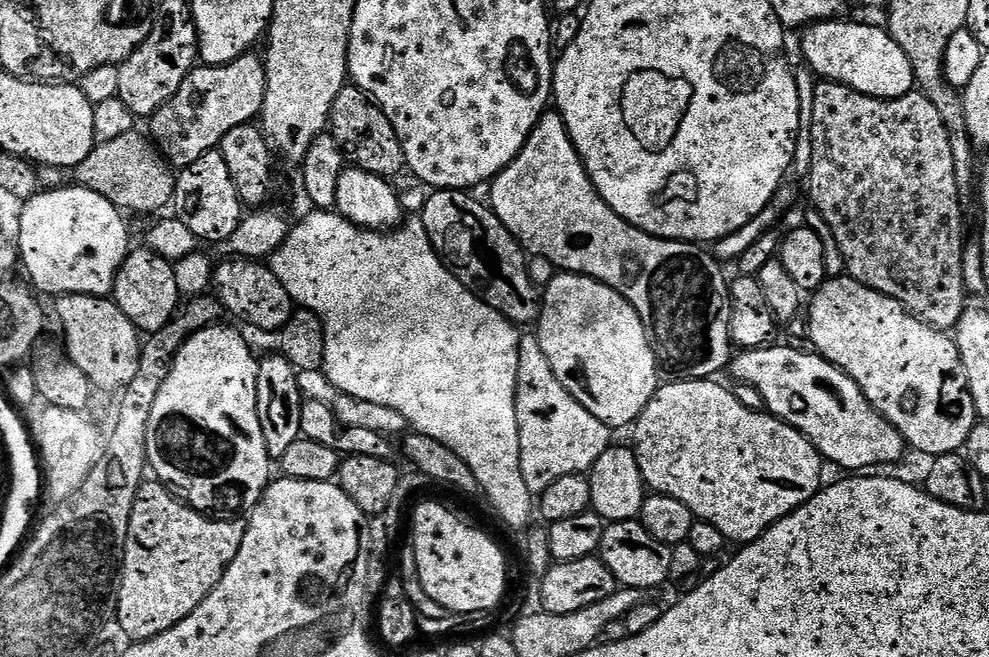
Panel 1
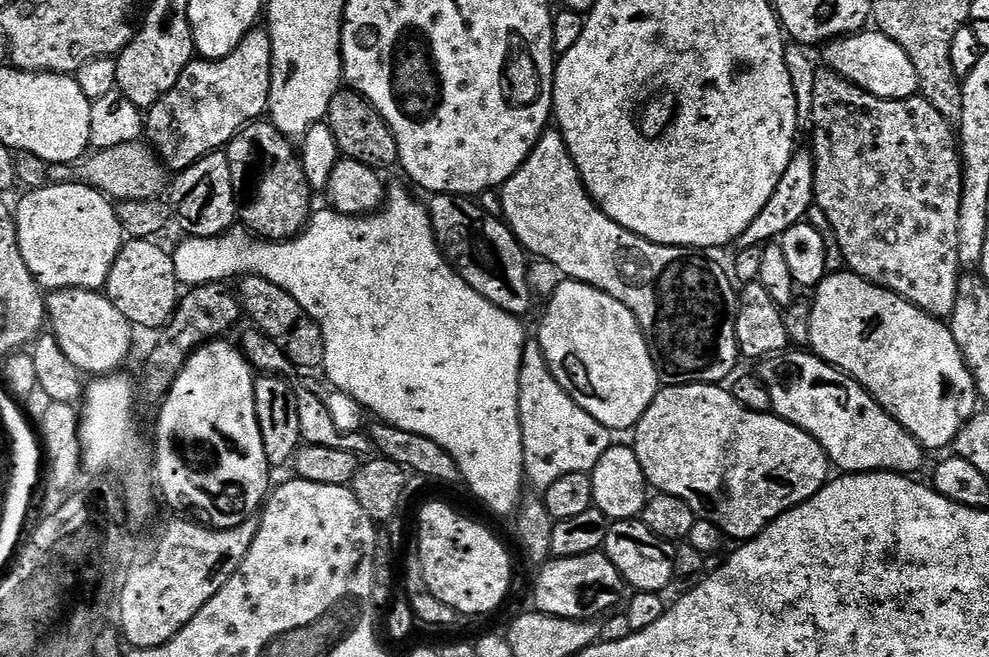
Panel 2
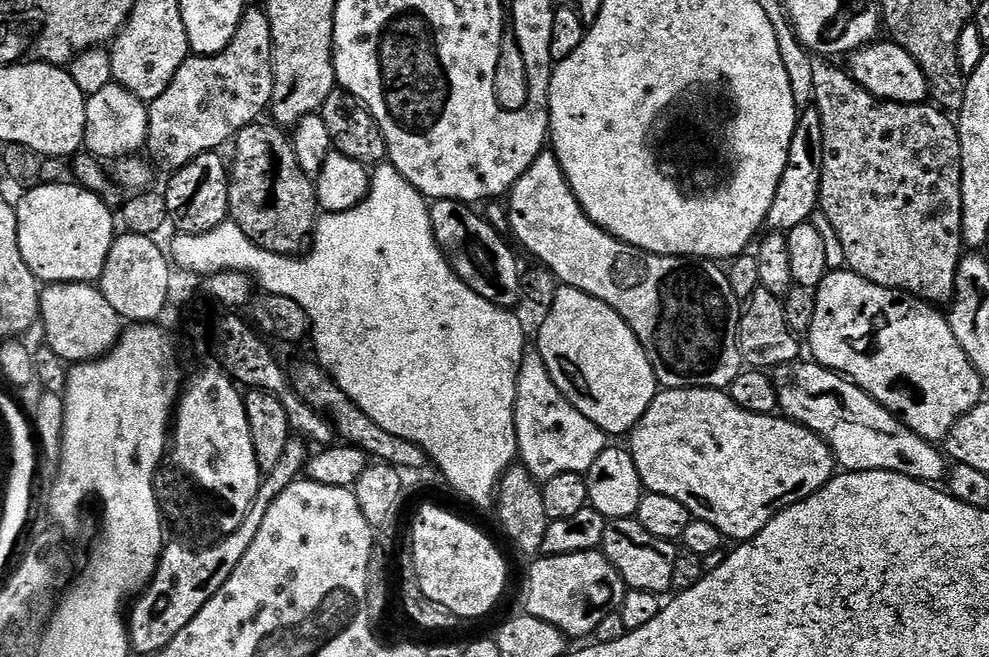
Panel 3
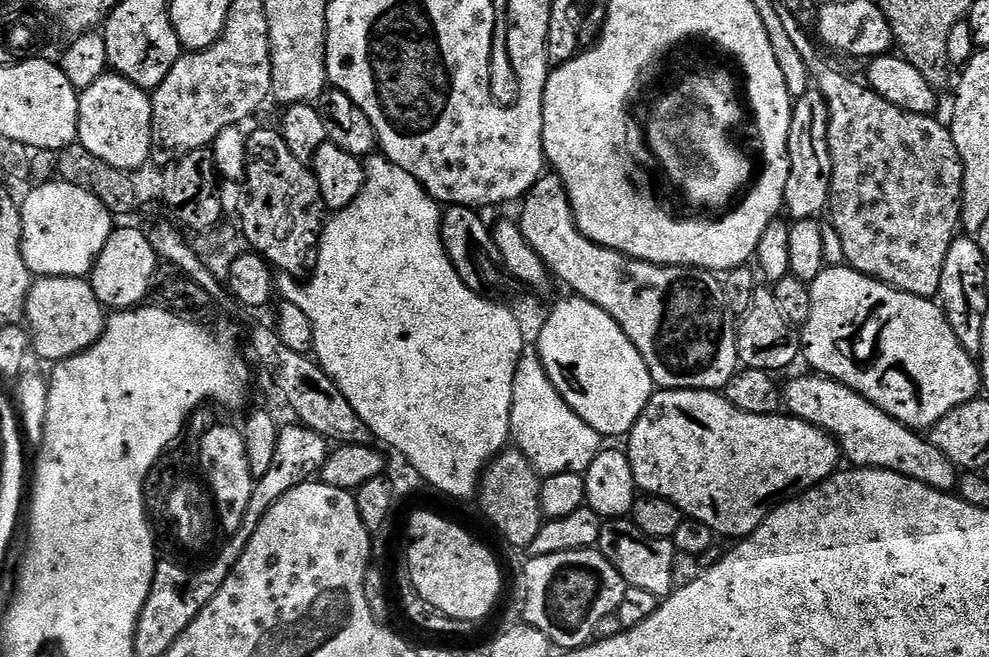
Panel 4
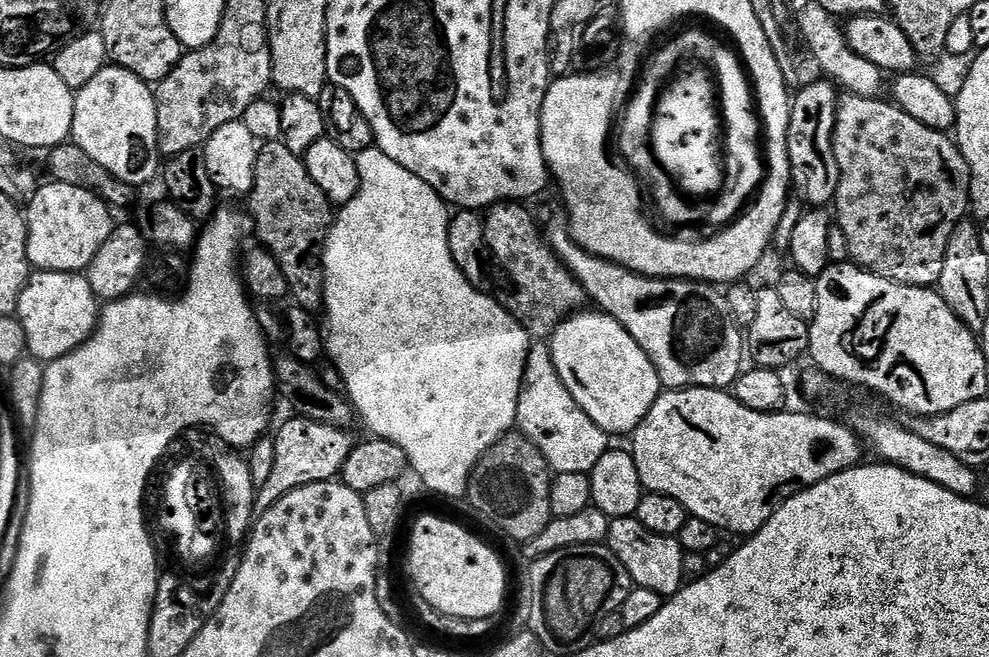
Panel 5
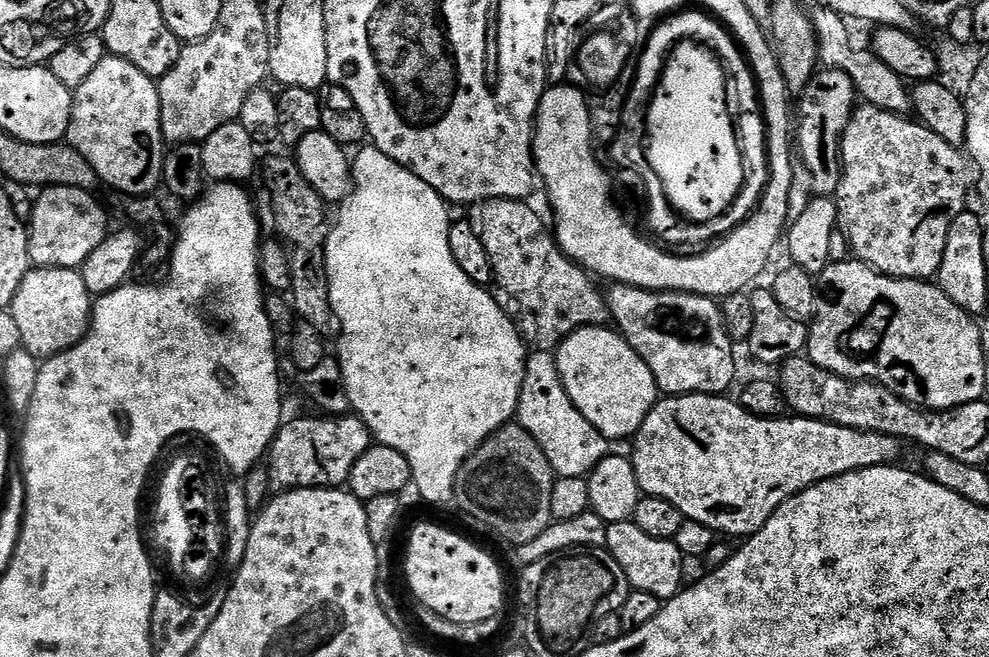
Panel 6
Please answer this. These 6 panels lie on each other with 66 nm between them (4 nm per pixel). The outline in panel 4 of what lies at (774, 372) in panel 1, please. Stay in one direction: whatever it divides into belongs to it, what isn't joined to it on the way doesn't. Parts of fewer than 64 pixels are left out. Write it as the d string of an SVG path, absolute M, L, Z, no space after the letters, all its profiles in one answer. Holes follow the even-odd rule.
M807 374L808 376L796 376L789 384L783 385L782 391L786 401L786 408L791 415L798 420L805 420L807 424L813 424L828 433L837 444L845 461L857 468L882 468L886 472L897 472L911 480L922 482L939 492L955 493L958 488L958 469L938 446L932 444L931 439L924 440L919 431L907 428L900 424L890 414L886 414L878 406L871 404L865 396L860 396L853 388L848 388L837 380L830 380L819 374Z

